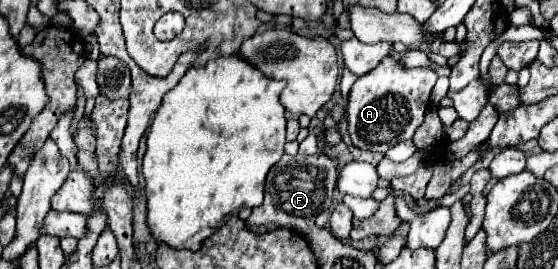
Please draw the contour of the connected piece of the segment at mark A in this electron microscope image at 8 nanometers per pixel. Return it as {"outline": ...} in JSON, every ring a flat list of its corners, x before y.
{"outline":[[391,55,385,57,373,71,359,77,349,93,347,119,349,135,355,147,385,153,395,143,413,139,413,133,423,123,423,115,431,97,437,73,431,67,405,67]]}

